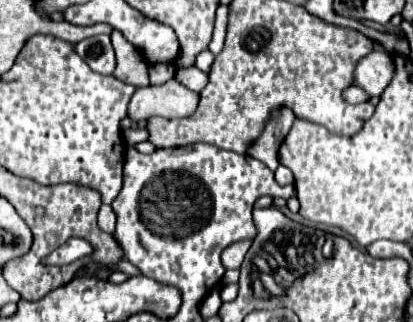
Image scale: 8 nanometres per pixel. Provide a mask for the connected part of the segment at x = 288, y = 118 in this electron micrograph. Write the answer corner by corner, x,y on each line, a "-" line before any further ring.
280,106
272,110
272,116
268,116
268,122
264,124
262,134
248,144
246,154
264,162
270,170
278,168
278,148
282,140
286,138
290,126
294,122
294,112
288,106

